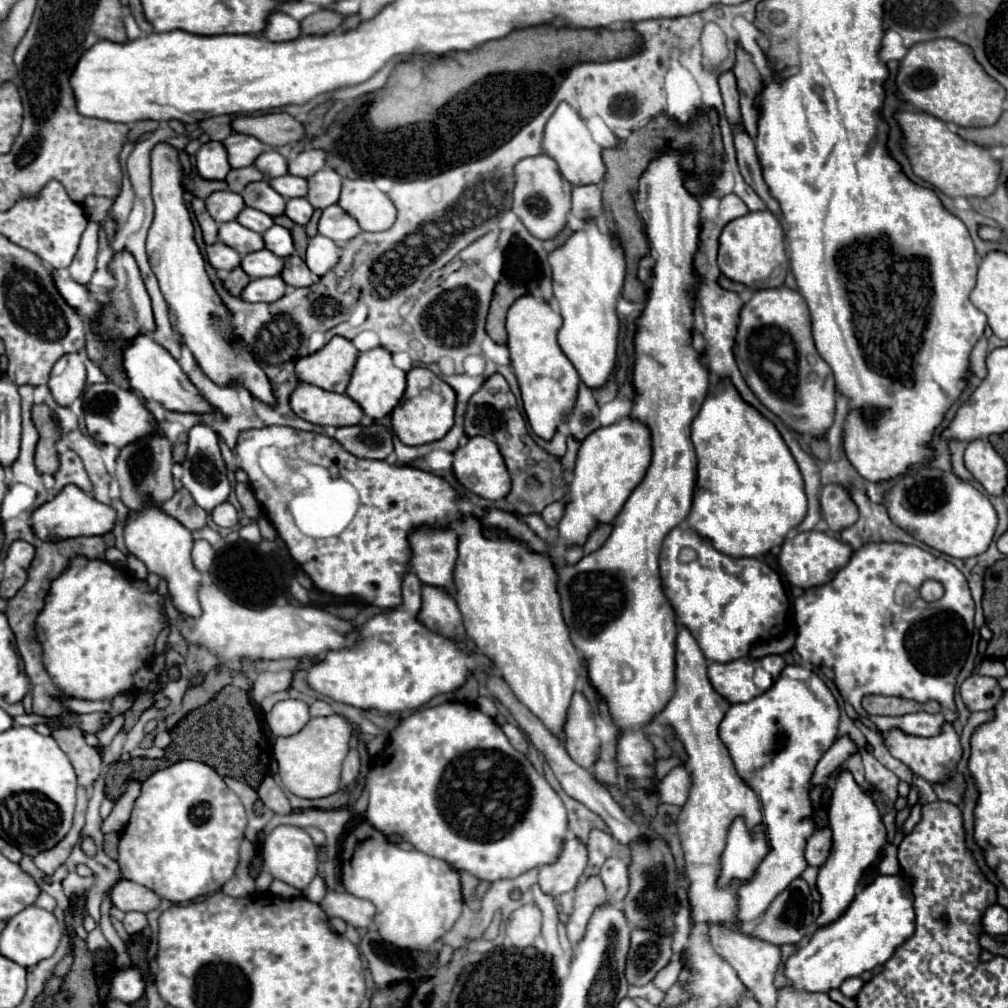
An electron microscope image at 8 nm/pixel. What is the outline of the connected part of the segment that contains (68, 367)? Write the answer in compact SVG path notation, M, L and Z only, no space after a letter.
M77 352L61 356L51 374L49 390L59 406L69 406L85 386L85 364Z

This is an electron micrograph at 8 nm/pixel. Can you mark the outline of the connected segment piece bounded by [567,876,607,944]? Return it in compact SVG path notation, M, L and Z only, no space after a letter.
M599 876L581 878L575 886L575 900L573 900L573 912L567 920L567 936L571 944L577 944L585 932L585 924L591 918L593 910L607 900L605 886Z

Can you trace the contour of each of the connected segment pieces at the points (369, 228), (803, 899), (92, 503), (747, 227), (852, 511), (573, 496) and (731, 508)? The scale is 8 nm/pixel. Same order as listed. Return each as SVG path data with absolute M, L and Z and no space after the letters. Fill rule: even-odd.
M372 176L343 180L341 208L349 212L365 232L383 232L397 220L397 208L391 198L374 184Z
M795 878L773 902L771 906L765 910L765 914L755 922L751 936L761 940L761 942L769 942L773 946L783 946L783 944L799 944L811 930L815 918L811 914L811 906L813 906L813 898L811 898L811 890L807 886L807 882L803 878Z
M69 484L65 486L53 500L45 502L31 514L33 532L41 540L65 540L65 538L77 538L77 536L103 536L113 530L115 524L115 510L107 504L97 502L93 496L83 492L81 488Z
M749 212L747 216L731 220L719 238L719 258L717 264L729 280L743 284L751 290L777 288L783 286L787 274L787 254L785 254L785 234L781 222L771 212Z
M827 484L819 494L821 514L831 532L841 532L857 522L857 506L853 504L849 492L839 484Z
M623 418L617 424L599 428L589 434L579 448L573 482L569 484L565 514L557 526L559 538L565 540L565 546L583 546L589 534L599 524L609 524L623 508L625 500L633 488L643 480L645 470L651 462L651 438L649 430L641 422Z
M717 382L715 390L707 394L699 414L691 424L691 440L695 446L697 472L693 506L687 516L689 528L709 538L713 546L729 556L763 556L773 546L781 546L787 532L797 528L807 510L801 472L795 458L783 442L781 434L771 420L761 416L759 410L749 406L731 382Z

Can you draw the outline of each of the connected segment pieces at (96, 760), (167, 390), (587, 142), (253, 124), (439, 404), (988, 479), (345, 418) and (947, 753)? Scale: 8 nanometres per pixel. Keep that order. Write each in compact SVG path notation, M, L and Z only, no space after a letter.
M65 724L65 728L55 728L51 734L61 750L67 754L69 762L75 768L77 784L89 788L101 774L101 754L97 748L91 748L83 740L83 730L77 726Z
M149 334L137 336L129 348L123 352L125 360L125 374L129 378L129 384L135 392L139 392L147 402L155 402L165 410L171 412L191 412L191 414L207 414L215 412L209 402L201 402L201 394L197 394L197 388L189 378L185 378L185 372L177 364L177 360L161 346L157 344Z
M561 102L557 106L557 110L553 112L553 116L547 120L545 124L545 132L543 132L543 152L549 154L561 174L573 184L573 186L579 186L579 184L599 184L603 180L603 174L605 174L605 166L603 166L603 160L601 160L601 146L593 142L585 122L581 120L581 116L577 114L577 110L573 110L567 102Z
M271 112L271 114L239 115L233 120L233 132L249 134L259 138L269 146L285 146L305 138L305 126L295 120L287 112Z
M411 368L407 372L407 390L401 404L391 412L393 432L407 446L421 446L441 440L453 426L455 390L427 368Z
M977 438L967 442L965 448L965 466L967 470L983 484L987 494L1003 496L1007 486L1007 464L995 452L989 440Z
M305 382L291 394L291 408L299 418L317 426L355 426L363 418L361 406L347 394L327 392Z
M945 722L941 726L941 732L937 736L931 736L931 738L921 738L921 736L909 736L905 734L903 730L899 728L893 728L889 730L887 734L883 734L883 742L887 746L887 750L897 758L901 760L903 764L907 764L913 774L925 778L927 782L939 782L943 780L949 772L955 770L955 764L957 760L961 758L961 744L959 744L959 736L957 732L953 730L953 726L949 722Z

